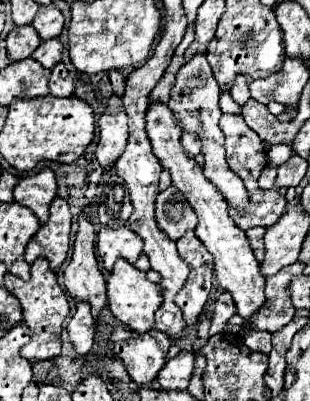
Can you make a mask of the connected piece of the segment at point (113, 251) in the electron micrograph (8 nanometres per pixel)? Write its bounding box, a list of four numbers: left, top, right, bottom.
[97,226,143,272]

